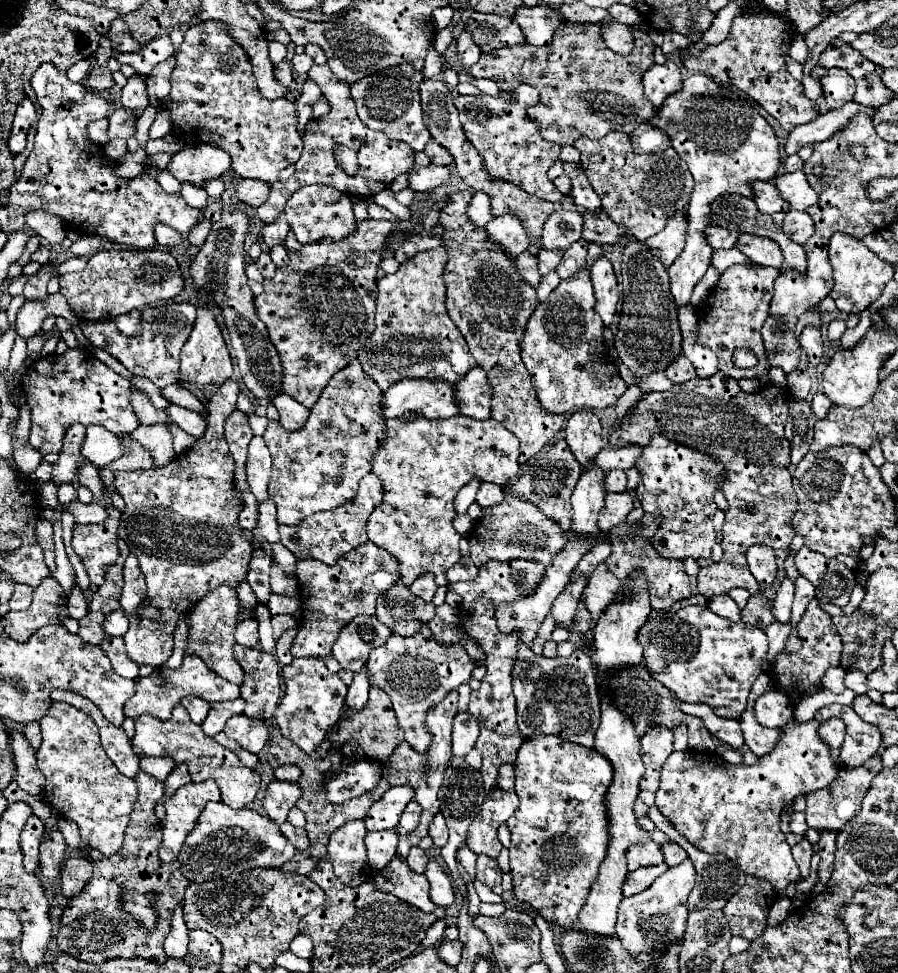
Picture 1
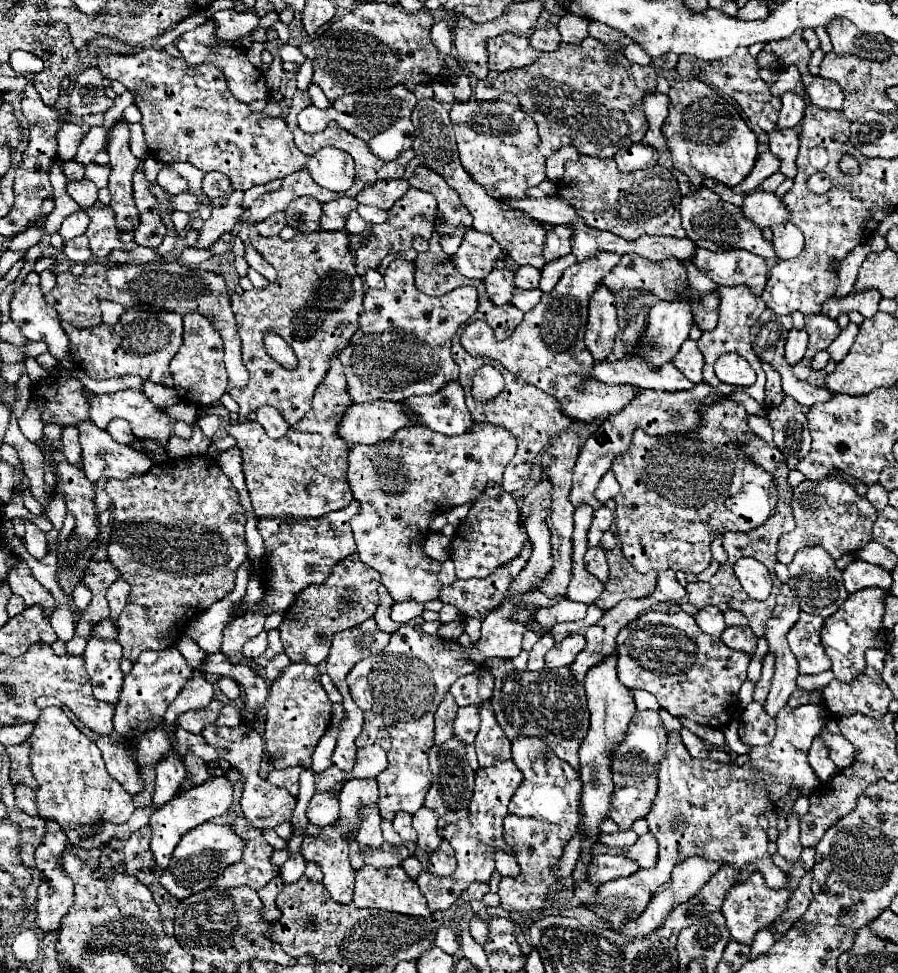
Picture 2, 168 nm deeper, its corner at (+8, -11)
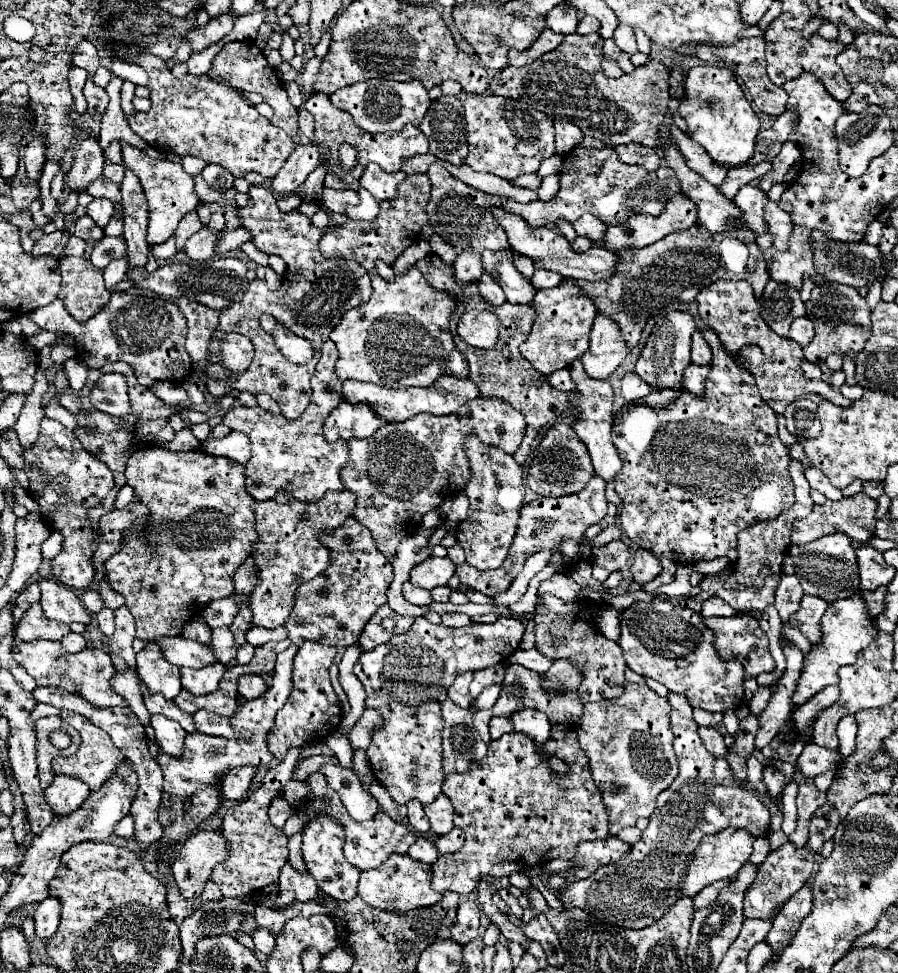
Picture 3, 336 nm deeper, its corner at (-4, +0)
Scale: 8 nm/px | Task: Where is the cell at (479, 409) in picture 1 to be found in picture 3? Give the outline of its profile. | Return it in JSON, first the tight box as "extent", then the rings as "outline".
{"extent":[341,376,479,422],"outline":[[[439,376],[439,380],[435,380],[435,384],[431,384],[429,388],[397,388],[397,390],[383,388],[379,384],[345,380],[341,394],[343,394],[343,400],[349,404],[371,404],[371,408],[375,408],[375,412],[379,412],[379,416],[383,416],[383,420],[387,422],[405,422],[411,416],[423,414],[423,412],[435,414],[435,416],[457,412],[467,400],[473,400],[479,396],[479,388],[469,378],[453,378],[453,376]]]}

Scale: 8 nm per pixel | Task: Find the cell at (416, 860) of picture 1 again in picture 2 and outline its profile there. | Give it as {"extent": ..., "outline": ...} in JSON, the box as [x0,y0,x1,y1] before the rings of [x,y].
{"extent":[401,857,423,879],"outline":[[[407,857],[403,863],[401,863],[401,867],[407,871],[407,875],[411,877],[411,879],[415,879],[423,869],[421,869],[421,863],[417,861],[417,857]]]}

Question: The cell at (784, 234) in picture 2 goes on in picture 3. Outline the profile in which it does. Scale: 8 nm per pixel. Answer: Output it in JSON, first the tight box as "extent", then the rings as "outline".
{"extent":[765,202,793,250],"outline":[[[767,202],[765,220],[767,220],[767,226],[769,226],[769,234],[773,234],[773,248],[785,250],[791,228],[793,228],[789,214],[783,212],[775,202]]]}

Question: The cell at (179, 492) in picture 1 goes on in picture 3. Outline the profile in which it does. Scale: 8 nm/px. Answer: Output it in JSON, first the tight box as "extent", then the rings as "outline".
{"extent":[105,448,257,642],"outline":[[[145,448],[127,460],[125,478],[135,490],[139,502],[143,502],[151,512],[147,534],[157,544],[151,548],[151,544],[131,530],[123,542],[123,552],[117,552],[107,560],[105,574],[111,588],[125,598],[125,606],[135,618],[137,638],[151,642],[157,636],[179,636],[183,624],[199,616],[205,604],[231,596],[233,574],[247,560],[251,546],[257,542],[255,516],[251,512],[251,504],[255,504],[255,500],[245,490],[245,466],[223,456],[211,456],[197,450],[171,452],[165,448]]]}

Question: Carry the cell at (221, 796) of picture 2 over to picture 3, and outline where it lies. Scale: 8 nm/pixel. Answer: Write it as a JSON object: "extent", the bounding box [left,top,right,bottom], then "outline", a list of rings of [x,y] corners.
{"extent":[221,766,257,802],"outline":[[[241,766],[241,768],[231,770],[227,776],[223,776],[223,782],[221,782],[221,798],[223,798],[223,802],[225,800],[229,800],[229,802],[241,800],[249,790],[255,772],[257,772],[255,766]]]}

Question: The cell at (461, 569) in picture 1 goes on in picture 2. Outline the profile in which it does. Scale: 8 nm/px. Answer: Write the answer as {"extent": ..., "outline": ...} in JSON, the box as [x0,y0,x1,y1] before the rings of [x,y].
{"extent":[439,559,457,585],"outline":[[[447,559],[443,565],[441,565],[441,571],[439,571],[439,581],[443,585],[451,585],[457,581],[457,575],[455,575],[455,569],[453,569],[453,563],[451,559]]]}

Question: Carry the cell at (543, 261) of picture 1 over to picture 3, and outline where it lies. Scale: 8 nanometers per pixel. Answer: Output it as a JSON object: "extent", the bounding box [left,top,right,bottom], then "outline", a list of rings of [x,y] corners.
{"extent":[513,252,535,278],"outline":[[[513,252],[513,264],[515,264],[515,268],[517,268],[525,278],[531,278],[533,272],[535,272],[535,266],[533,266],[533,262],[531,262],[527,256],[521,256],[521,254],[515,254],[515,252]]]}

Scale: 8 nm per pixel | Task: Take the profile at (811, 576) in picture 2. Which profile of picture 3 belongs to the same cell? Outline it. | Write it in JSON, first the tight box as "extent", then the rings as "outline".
{"extent":[787,534,859,602],"outline":[[[831,534],[817,538],[815,542],[795,546],[791,544],[787,548],[787,554],[793,558],[795,564],[795,576],[799,576],[799,582],[803,586],[805,594],[819,596],[827,602],[835,602],[841,598],[849,598],[859,590],[859,574],[857,574],[857,562],[855,562],[855,550],[851,546],[851,538],[847,534]]]}

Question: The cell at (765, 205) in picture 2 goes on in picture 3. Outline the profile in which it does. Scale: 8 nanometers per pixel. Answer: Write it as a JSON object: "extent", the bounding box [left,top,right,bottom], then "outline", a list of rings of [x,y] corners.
{"extent":[733,184,767,236],"outline":[[[747,184],[737,192],[733,202],[743,212],[743,226],[741,228],[751,230],[755,236],[761,236],[767,232],[767,224],[763,220],[763,206],[767,202],[767,194],[763,190],[759,190],[753,184]]]}

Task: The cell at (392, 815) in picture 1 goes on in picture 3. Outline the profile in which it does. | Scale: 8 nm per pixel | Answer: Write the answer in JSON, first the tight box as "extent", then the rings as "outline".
{"extent":[355,618,525,804],"outline":[[[415,618],[413,626],[399,636],[393,636],[389,642],[363,652],[355,664],[355,676],[365,688],[365,708],[373,708],[381,714],[383,726],[375,728],[371,734],[371,744],[367,748],[371,772],[379,784],[383,784],[391,798],[397,804],[407,804],[409,800],[419,800],[421,804],[431,804],[441,794],[443,784],[443,766],[441,766],[441,702],[447,700],[447,688],[455,676],[467,670],[483,670],[507,660],[523,638],[525,624],[499,618],[495,624],[469,624],[463,628],[447,628],[443,624],[431,624],[427,618]]]}

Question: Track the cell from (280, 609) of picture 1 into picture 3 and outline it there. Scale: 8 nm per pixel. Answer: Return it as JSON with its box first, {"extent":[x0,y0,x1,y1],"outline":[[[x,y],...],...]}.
{"extent":[247,626,287,648],"outline":[[[253,626],[249,632],[247,632],[247,642],[255,648],[271,642],[271,640],[285,640],[287,634],[285,634],[285,628],[279,626],[275,630],[267,630],[267,628],[259,628],[259,626]]]}

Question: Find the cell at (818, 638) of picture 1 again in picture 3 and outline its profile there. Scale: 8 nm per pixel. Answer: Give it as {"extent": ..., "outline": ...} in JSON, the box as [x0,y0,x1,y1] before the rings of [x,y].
{"extent":[791,596,827,644],"outline":[[[803,596],[799,610],[795,614],[791,614],[791,626],[799,628],[811,644],[817,644],[821,640],[821,616],[827,610],[827,602],[823,598],[817,596]]]}

